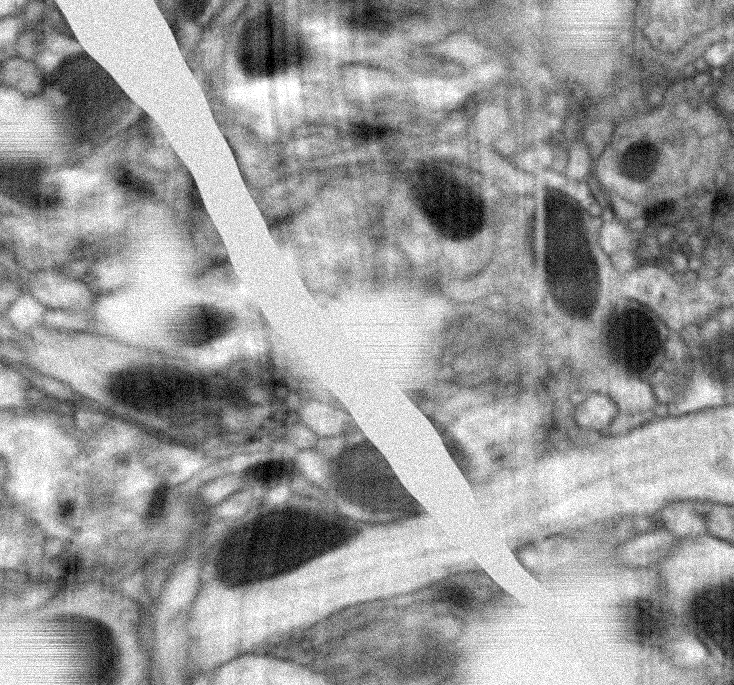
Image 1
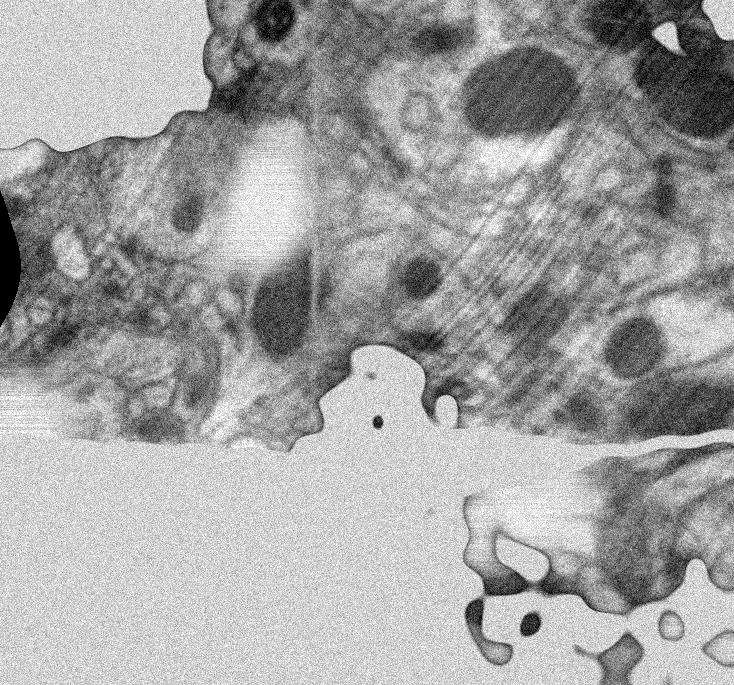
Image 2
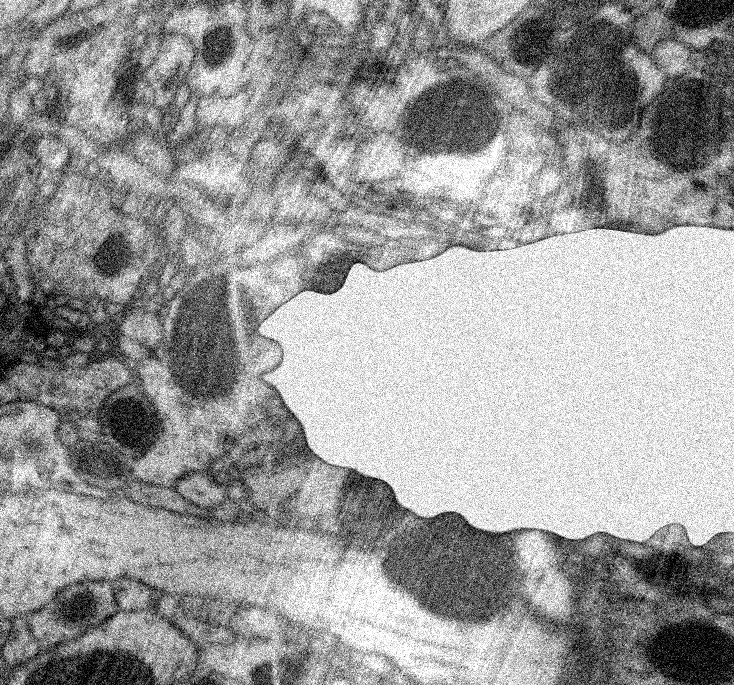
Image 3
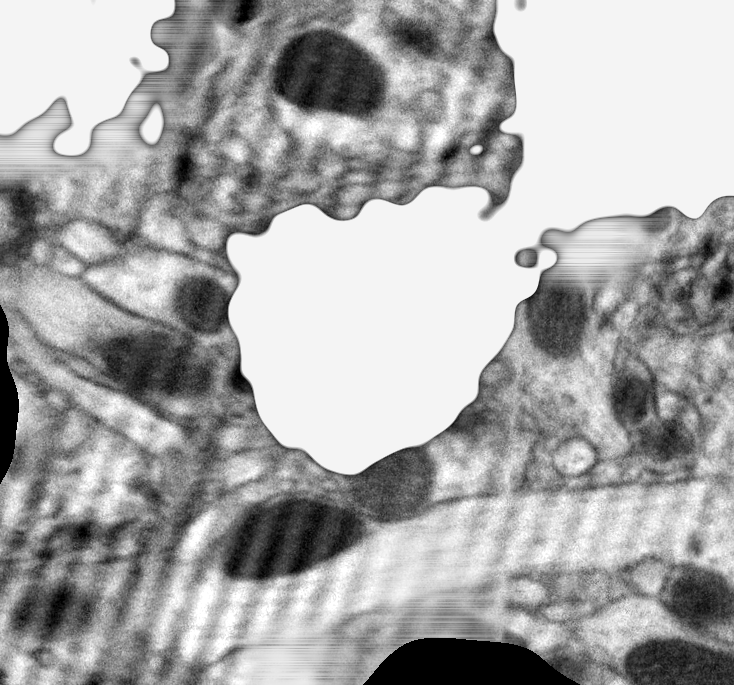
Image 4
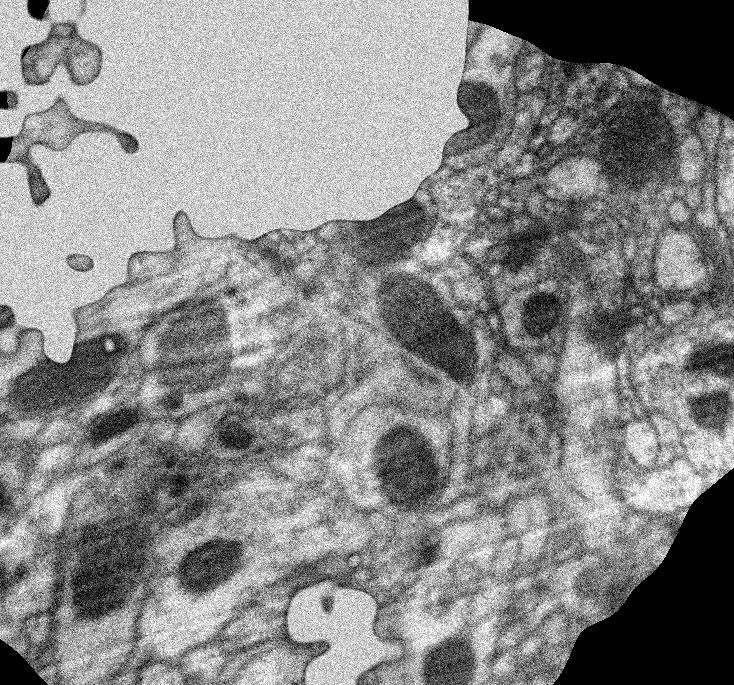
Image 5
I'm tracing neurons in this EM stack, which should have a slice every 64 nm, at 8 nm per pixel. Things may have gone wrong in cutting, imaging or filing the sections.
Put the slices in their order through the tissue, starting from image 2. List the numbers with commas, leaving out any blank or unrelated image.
2, 4, 3, 1, 5

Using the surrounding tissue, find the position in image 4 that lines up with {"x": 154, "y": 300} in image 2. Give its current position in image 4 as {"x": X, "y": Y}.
{"x": 682, "y": 299}

